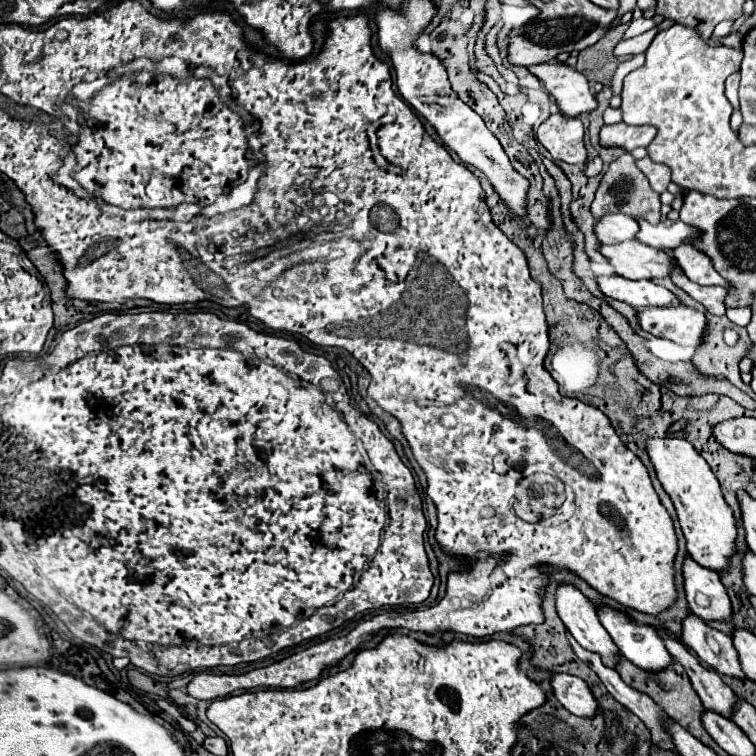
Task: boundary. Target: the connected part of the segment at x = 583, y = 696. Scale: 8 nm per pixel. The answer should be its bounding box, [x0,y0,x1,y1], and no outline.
[549,674,597,718]

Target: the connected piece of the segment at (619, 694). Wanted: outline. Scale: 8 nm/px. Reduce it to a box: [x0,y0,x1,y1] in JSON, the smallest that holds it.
[567,634,675,750]

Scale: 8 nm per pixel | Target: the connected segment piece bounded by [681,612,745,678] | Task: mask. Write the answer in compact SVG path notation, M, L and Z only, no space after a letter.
M687 612L687 616L681 620L681 640L703 662L721 674L745 678L745 674L739 672L739 658L735 654L731 638L721 630L711 628L703 618Z

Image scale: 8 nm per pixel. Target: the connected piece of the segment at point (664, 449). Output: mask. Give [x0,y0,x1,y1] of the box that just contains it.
[643,436,737,572]

